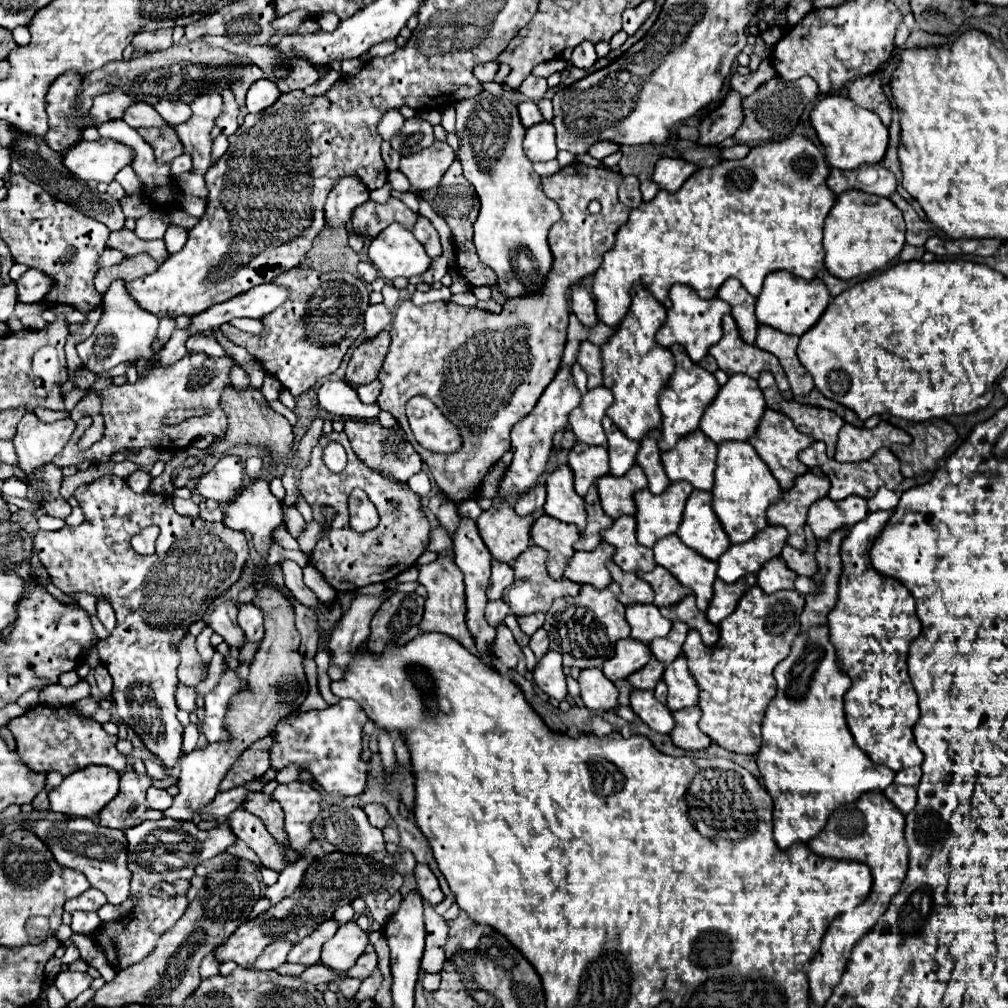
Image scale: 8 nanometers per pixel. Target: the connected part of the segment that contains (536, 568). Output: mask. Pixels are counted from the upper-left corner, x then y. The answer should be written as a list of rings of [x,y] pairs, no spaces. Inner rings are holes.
[[[536,545],[528,547],[522,555],[518,555],[518,559],[514,559],[512,567],[514,567],[514,583],[506,589],[504,601],[508,603],[508,607],[514,615],[530,615],[536,611],[546,613],[554,599],[566,597],[566,595],[578,595],[578,591],[580,591],[580,585],[574,581],[550,579],[548,571],[546,571],[546,551],[542,551]]]

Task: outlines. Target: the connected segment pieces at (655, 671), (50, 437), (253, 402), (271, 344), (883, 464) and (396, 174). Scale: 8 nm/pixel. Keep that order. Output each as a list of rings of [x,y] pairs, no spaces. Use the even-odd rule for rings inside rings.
[[[652,657],[652,661],[646,663],[646,667],[636,671],[634,675],[630,675],[628,681],[634,689],[654,689],[656,683],[662,679],[662,673],[664,673],[664,663]]]
[[[26,411],[18,425],[18,435],[14,437],[18,467],[24,473],[30,473],[44,463],[50,463],[54,455],[66,445],[74,429],[76,421],[70,417],[44,423],[32,411]]]
[[[228,385],[222,393],[220,407],[228,415],[228,431],[226,431],[225,439],[220,443],[210,445],[203,451],[205,454],[223,455],[233,446],[239,446],[240,443],[250,443],[250,445],[264,445],[266,449],[272,451],[274,459],[288,459],[290,457],[290,447],[294,441],[292,425],[282,415],[278,415],[270,409],[264,395],[260,393],[260,389],[248,387],[248,389],[238,391],[232,385]]]
[[[292,267],[274,277],[272,283],[290,289],[290,295],[280,307],[260,319],[264,325],[260,333],[240,331],[230,323],[220,325],[220,331],[228,341],[254,355],[268,375],[276,377],[284,389],[298,397],[312,389],[318,379],[332,375],[340,367],[350,345],[362,333],[370,293],[366,283],[354,273],[320,273],[310,267]]]
[[[812,443],[810,447],[802,449],[798,453],[798,459],[808,465],[808,467],[820,467],[828,479],[830,479],[830,491],[828,491],[828,497],[832,501],[842,501],[846,499],[848,495],[858,495],[858,497],[864,497],[864,499],[870,499],[876,495],[876,491],[880,487],[886,487],[886,489],[896,489],[900,483],[902,483],[902,473],[900,473],[900,463],[898,459],[894,457],[894,453],[890,449],[880,449],[876,451],[870,459],[866,461],[860,461],[860,463],[838,463],[836,459],[828,459],[826,457],[826,449],[824,449],[824,443]]]
[[[390,171],[388,181],[392,183],[392,189],[402,191],[402,193],[414,193],[414,195],[418,195],[418,197],[420,197],[420,191],[418,191],[418,189],[414,189],[414,187],[410,185],[410,181],[406,181],[406,177],[404,177],[400,171]]]

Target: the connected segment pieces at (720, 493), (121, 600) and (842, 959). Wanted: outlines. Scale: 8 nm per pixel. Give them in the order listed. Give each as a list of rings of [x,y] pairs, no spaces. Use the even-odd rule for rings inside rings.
[[[724,441],[718,443],[718,459],[716,459],[716,483],[712,489],[712,505],[718,515],[724,531],[728,533],[732,543],[744,543],[752,539],[762,527],[766,527],[766,509],[776,503],[782,493],[778,481],[762,463],[760,455],[746,441]]]
[[[114,475],[78,487],[74,497],[78,499],[80,509],[86,515],[84,523],[78,527],[64,527],[54,533],[38,529],[34,535],[34,549],[42,565],[46,567],[50,581],[66,595],[76,591],[88,591],[92,595],[106,595],[112,601],[118,623],[110,637],[98,643],[98,655],[114,679],[112,703],[124,723],[128,723],[142,739],[144,747],[154,753],[166,769],[174,769],[178,759],[182,757],[184,733],[184,727],[176,717],[176,669],[180,663],[180,653],[176,645],[182,635],[188,633],[188,625],[196,619],[202,619],[214,599],[238,581],[242,567],[248,559],[248,541],[242,531],[228,529],[222,523],[208,523],[200,517],[182,517],[174,511],[168,495],[156,495],[152,491],[138,495],[130,491],[130,487],[126,487],[124,479],[118,479]],[[148,525],[160,527],[156,553],[138,555],[130,547],[130,539]]]
[[[868,791],[862,793],[860,799],[854,803],[844,803],[838,809],[834,809],[826,821],[826,827],[808,841],[808,847],[822,855],[822,857],[834,857],[834,859],[848,859],[848,861],[862,861],[872,869],[874,885],[868,895],[868,899],[854,907],[852,911],[846,911],[834,919],[824,935],[820,953],[810,963],[810,993],[812,1001],[818,1005],[824,1005],[828,997],[832,995],[834,985],[840,981],[846,963],[850,959],[852,947],[876,925],[876,921],[884,915],[884,911],[890,905],[890,899],[894,893],[900,891],[902,881],[908,871],[908,845],[904,839],[904,815],[890,803],[882,791]]]

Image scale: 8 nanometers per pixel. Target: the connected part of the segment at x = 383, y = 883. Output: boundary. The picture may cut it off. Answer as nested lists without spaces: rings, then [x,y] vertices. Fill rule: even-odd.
[[[338,851],[316,859],[306,869],[302,883],[290,897],[282,899],[278,905],[272,905],[266,913],[262,913],[254,921],[246,921],[242,927],[238,927],[238,931],[234,931],[234,935],[230,935],[230,939],[216,949],[216,957],[220,961],[236,961],[240,967],[252,967],[254,959],[264,951],[264,947],[274,943],[274,935],[290,943],[294,943],[290,937],[296,937],[296,941],[300,941],[306,935],[310,935],[322,921],[332,919],[334,911],[340,905],[356,897],[362,897],[372,917],[380,925],[384,925],[388,921],[384,903],[402,887],[402,877],[394,869],[382,869],[376,865],[384,865],[384,863],[378,863],[368,855],[348,855]]]

